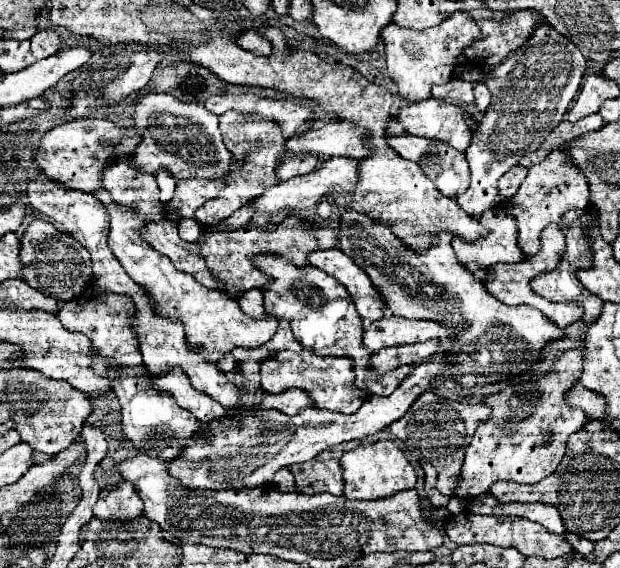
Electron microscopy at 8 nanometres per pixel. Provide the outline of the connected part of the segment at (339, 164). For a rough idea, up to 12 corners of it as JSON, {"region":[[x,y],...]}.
{"region":[[334,157],[272,185],[254,211],[314,209],[324,191],[354,191],[358,159]]}

